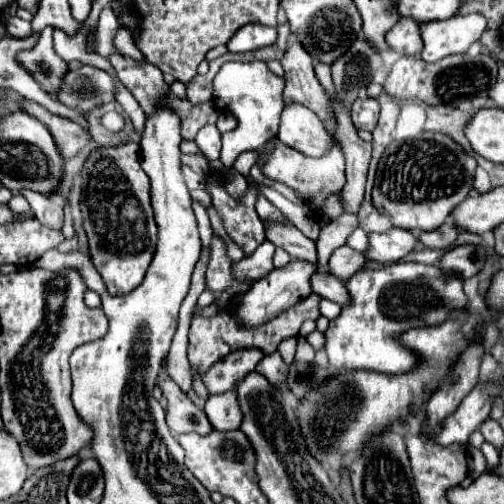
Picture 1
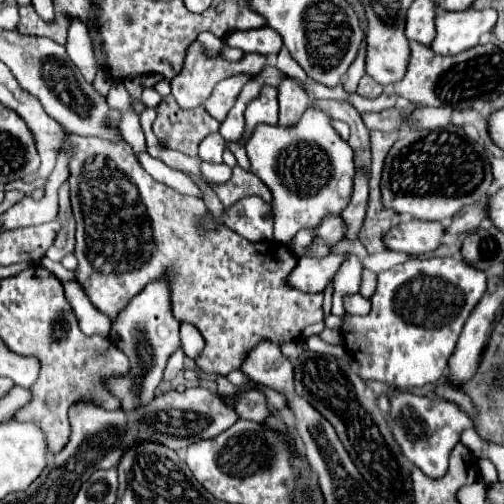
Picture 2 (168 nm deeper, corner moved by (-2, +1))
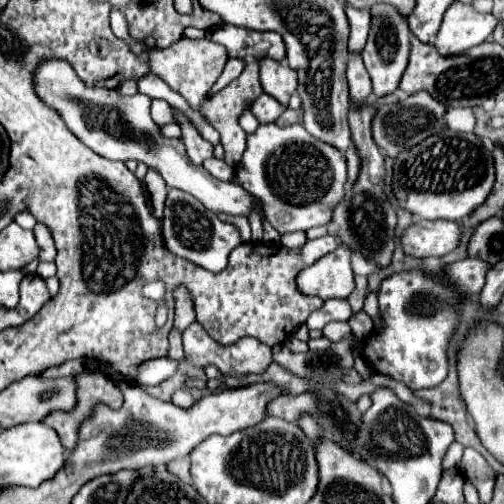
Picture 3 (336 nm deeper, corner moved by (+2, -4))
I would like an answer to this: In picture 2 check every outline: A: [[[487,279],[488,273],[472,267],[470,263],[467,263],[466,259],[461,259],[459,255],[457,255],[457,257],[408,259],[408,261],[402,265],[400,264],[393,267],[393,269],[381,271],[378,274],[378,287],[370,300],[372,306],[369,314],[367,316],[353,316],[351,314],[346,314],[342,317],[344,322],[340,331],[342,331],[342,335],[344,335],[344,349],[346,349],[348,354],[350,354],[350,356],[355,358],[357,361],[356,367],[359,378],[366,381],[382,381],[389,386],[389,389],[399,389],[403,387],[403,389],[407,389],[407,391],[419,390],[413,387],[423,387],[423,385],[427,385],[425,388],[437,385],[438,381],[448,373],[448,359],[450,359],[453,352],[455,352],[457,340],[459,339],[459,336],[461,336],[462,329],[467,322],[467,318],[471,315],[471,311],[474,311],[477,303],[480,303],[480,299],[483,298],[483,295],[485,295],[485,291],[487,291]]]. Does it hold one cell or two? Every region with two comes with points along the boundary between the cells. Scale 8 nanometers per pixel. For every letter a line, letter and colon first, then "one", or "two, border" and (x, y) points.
A: one

